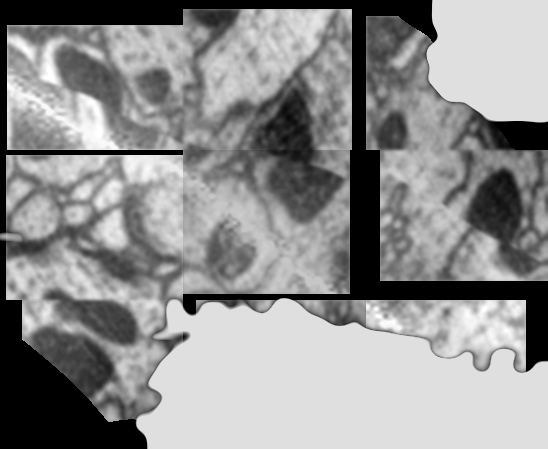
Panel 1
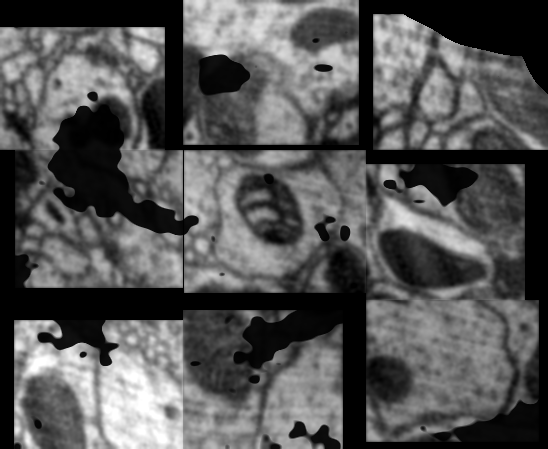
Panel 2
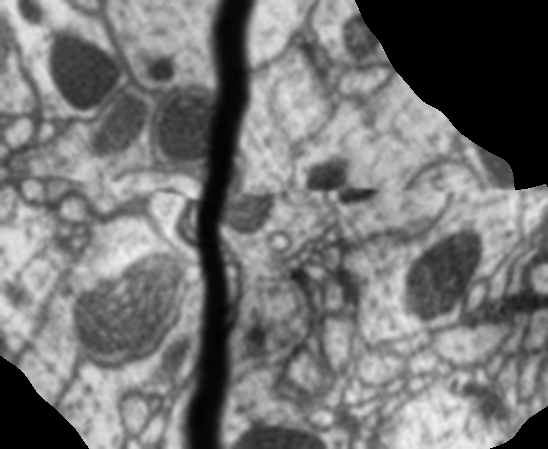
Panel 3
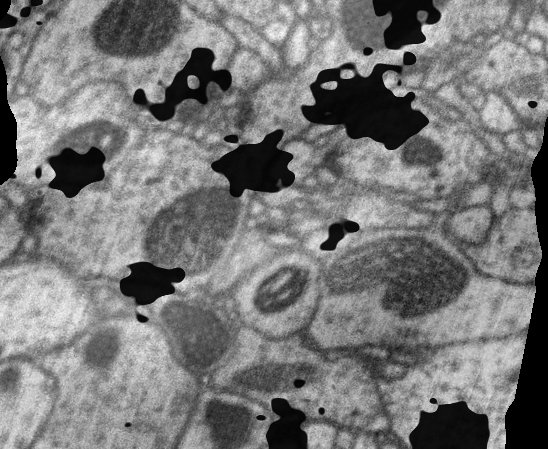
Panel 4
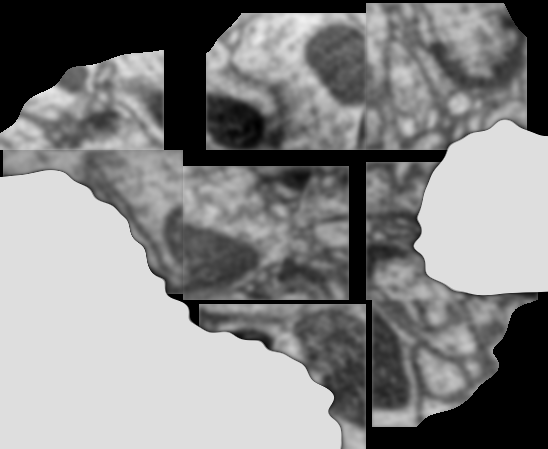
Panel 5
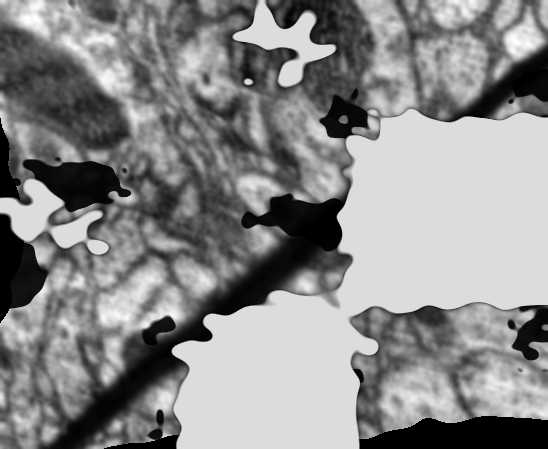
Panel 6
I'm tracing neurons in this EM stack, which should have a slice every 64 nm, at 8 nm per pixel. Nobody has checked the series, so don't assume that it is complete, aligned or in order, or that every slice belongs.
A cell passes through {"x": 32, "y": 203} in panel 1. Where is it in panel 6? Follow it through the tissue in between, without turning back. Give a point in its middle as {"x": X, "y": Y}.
{"x": 509, "y": 9}

